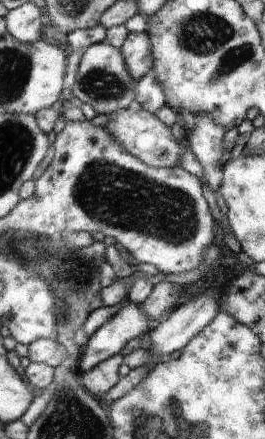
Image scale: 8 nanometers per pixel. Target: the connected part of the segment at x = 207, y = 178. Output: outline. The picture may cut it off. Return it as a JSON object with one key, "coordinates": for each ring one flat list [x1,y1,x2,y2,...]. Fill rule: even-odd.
{"coordinates":[[210,114,194,116,192,130,186,130,188,149,202,166,202,182,217,192,222,184,223,170,218,160,222,156,224,130]]}

